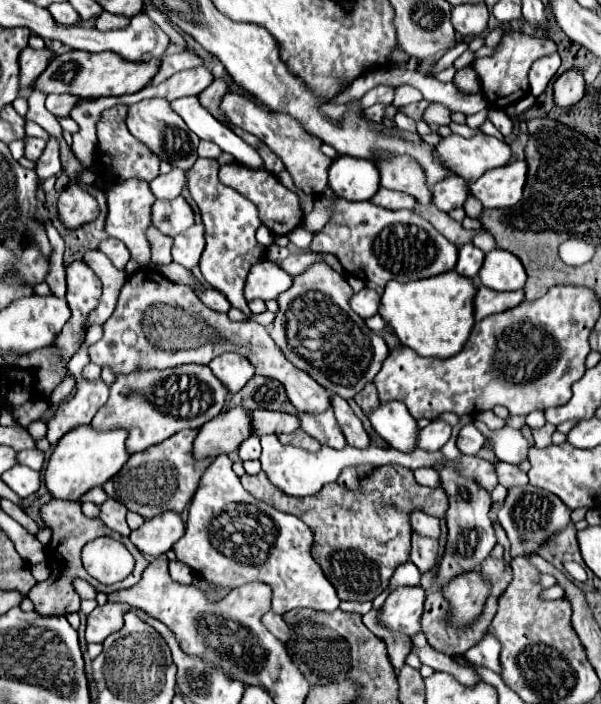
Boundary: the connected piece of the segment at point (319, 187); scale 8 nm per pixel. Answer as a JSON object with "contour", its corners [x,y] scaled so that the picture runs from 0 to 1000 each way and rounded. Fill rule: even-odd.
{"contour":[[[374,132],[364,155],[378,163],[378,169],[384,172],[384,178],[411,186],[411,189],[424,189],[424,195],[441,203],[474,234],[474,240],[484,246],[491,263],[507,271],[511,277],[534,277],[534,271],[544,266],[544,240],[551,234],[551,226],[541,223],[534,217],[534,203],[531,197],[524,197],[524,192],[511,192],[511,186],[504,186],[498,180],[498,175],[491,175],[488,169],[478,169],[478,163],[458,163],[451,155],[431,149],[428,143],[398,135],[398,132]]]}

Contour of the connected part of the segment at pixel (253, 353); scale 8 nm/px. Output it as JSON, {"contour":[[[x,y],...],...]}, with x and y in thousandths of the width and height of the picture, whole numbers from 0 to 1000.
{"contour":[[[231,382],[211,393],[188,447],[171,459],[171,479],[148,493],[148,507],[161,518],[181,518],[188,530],[218,530],[225,524],[278,524],[308,516],[344,518],[358,504],[394,499],[411,507],[438,536],[471,544],[481,570],[494,584],[534,587],[551,578],[551,564],[517,533],[491,521],[458,490],[444,467],[431,459],[391,459],[374,445],[351,442],[311,405],[285,402],[255,382]]]}

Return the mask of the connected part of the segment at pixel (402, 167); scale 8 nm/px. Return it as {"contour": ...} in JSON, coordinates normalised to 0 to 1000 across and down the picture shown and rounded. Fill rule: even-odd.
{"contour":[[[644,220],[644,229],[631,226],[624,234],[634,249],[634,266],[671,271],[691,280],[697,291],[717,291],[717,268],[710,266],[704,240],[691,226],[681,220]]]}

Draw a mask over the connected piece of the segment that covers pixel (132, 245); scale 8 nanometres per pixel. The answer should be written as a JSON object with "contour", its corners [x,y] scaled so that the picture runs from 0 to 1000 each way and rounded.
{"contour":[[[211,254],[205,260],[191,260],[178,274],[181,303],[178,303],[178,314],[175,314],[175,328],[185,337],[205,342],[211,348],[211,354],[218,357],[218,366],[225,368],[235,379],[245,379],[248,365],[251,365],[251,354],[248,354],[248,342],[241,337],[241,328],[251,320],[251,291],[255,288],[258,288],[258,277],[255,277],[248,260],[238,254]]]}

